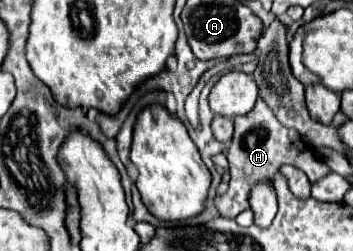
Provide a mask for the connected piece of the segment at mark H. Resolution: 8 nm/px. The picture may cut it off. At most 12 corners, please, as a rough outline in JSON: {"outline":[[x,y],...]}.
{"outline":[[261,98],[235,118],[227,150],[229,190],[219,214],[251,208],[259,180],[283,164],[311,184],[331,172],[295,130]]}

